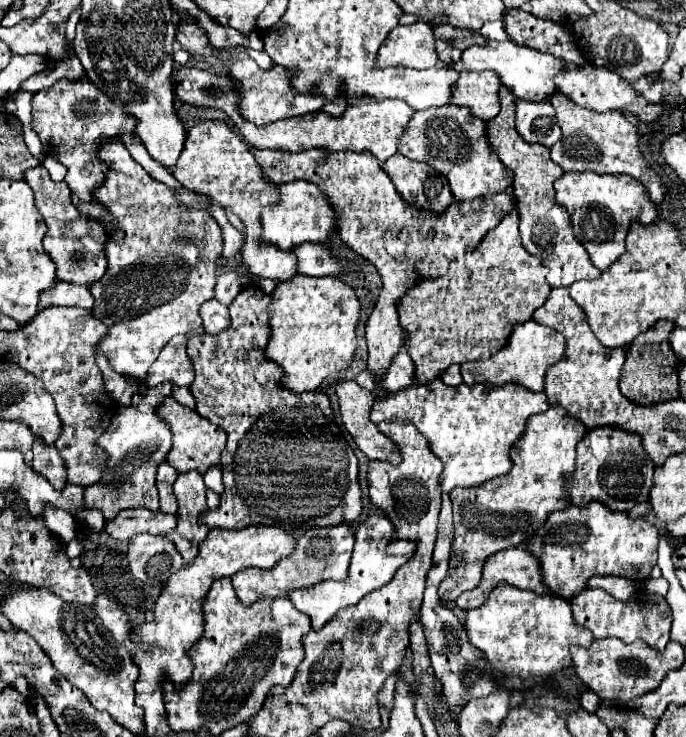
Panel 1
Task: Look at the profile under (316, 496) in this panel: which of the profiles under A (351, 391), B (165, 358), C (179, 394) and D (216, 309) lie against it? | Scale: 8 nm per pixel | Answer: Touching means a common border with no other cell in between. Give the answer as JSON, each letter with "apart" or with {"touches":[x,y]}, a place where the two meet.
{"A":{"touches":[343,428]},"B":{"touches":[190,361]},"C":{"touches":[193,396]},"D":{"touches":[226,328]}}

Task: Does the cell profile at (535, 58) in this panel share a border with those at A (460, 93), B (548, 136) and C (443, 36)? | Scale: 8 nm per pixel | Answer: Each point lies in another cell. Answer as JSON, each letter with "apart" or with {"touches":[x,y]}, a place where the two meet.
{"A":{"touches":[484,70]},"B":{"touches":[530,100]},"C":{"touches":[461,55]}}

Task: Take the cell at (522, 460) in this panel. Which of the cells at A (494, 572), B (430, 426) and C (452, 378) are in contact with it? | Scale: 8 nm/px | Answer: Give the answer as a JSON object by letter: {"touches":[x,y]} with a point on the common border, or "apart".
{"A":{"touches":[483,567]},"B":{"touches":[509,454]},"C":"apart"}

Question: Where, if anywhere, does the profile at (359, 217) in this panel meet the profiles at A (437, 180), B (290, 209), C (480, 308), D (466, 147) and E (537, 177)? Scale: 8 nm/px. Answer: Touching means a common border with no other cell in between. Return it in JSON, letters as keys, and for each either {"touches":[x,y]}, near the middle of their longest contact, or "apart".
{"A":{"touches":[408,200]},"B":{"touches":[321,190]},"C":{"touches":[398,318]},"D":{"touches":[498,192]},"E":{"touches":[515,198]}}

